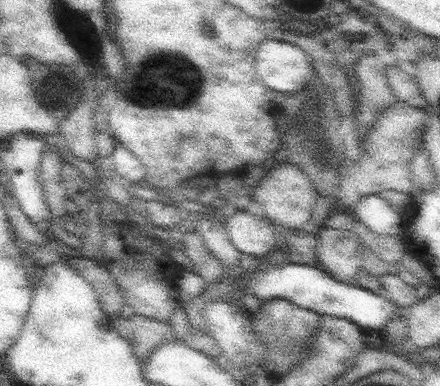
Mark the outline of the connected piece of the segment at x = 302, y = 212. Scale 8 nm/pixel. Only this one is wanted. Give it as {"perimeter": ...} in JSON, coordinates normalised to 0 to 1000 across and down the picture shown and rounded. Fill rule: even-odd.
{"perimeter":[[[634,422],[616,443],[607,438],[607,453],[575,490],[570,510],[570,526],[584,526],[598,541],[598,562],[607,562],[616,578],[643,583],[652,593],[689,593],[689,583],[707,573],[707,552],[720,521],[720,490],[675,427]]]}

